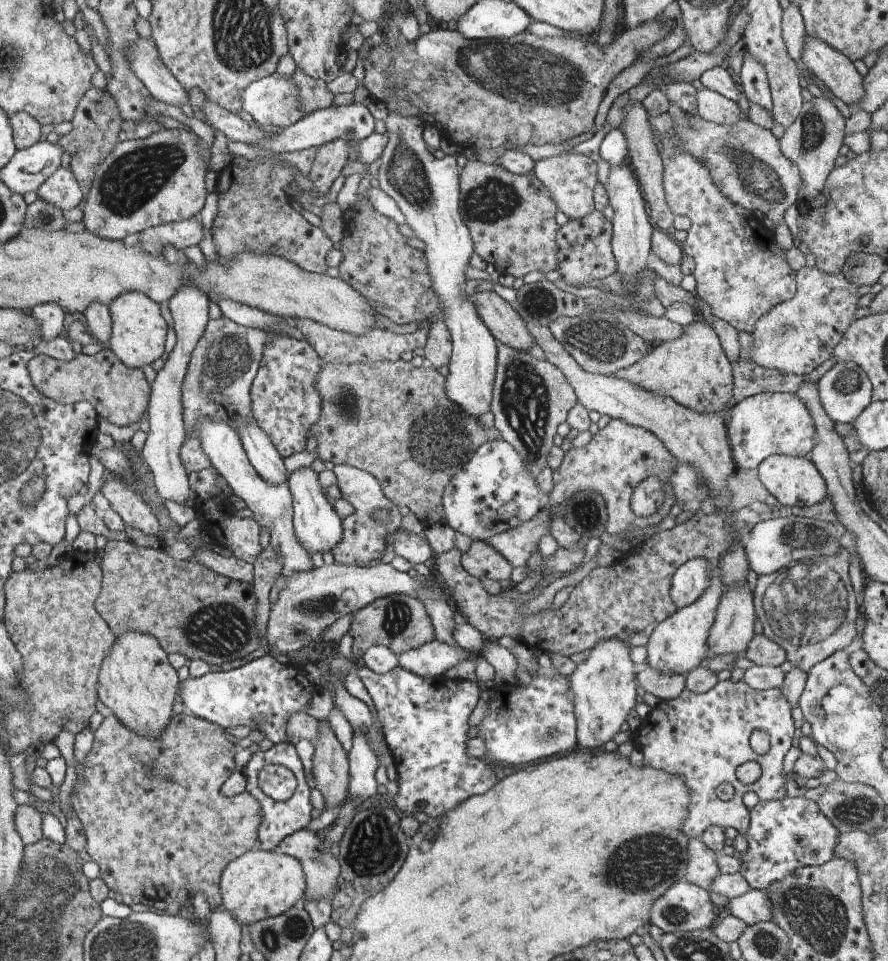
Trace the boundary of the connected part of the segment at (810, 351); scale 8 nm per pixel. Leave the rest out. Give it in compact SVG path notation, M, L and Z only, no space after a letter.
M804 266L795 274L796 294L785 302L780 302L771 313L756 322L754 332L750 333L753 343L744 353L754 364L766 370L778 370L782 374L807 375L812 373L820 364L832 357L836 344L840 342L844 332L856 321L856 310L859 308L859 286L848 282L846 278L838 274L826 274L818 268Z

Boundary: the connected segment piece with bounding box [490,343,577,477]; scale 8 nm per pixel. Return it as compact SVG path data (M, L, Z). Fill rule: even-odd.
M506 344L498 346L494 400L490 404L494 426L500 431L502 439L522 456L526 470L532 476L537 477L547 465L557 428L567 420L568 412L576 404L576 392L562 370L558 370L550 362L536 360L529 353L514 350Z

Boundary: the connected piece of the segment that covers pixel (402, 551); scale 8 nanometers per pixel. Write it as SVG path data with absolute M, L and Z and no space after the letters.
M404 529L396 530L391 539L397 556L404 557L409 563L431 564L435 558L434 548L424 534L413 534Z

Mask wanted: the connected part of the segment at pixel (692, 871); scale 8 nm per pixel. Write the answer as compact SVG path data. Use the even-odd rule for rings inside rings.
M692 838L690 840L690 861L684 880L708 890L720 874L721 871L716 864L716 853L710 850L700 838Z

